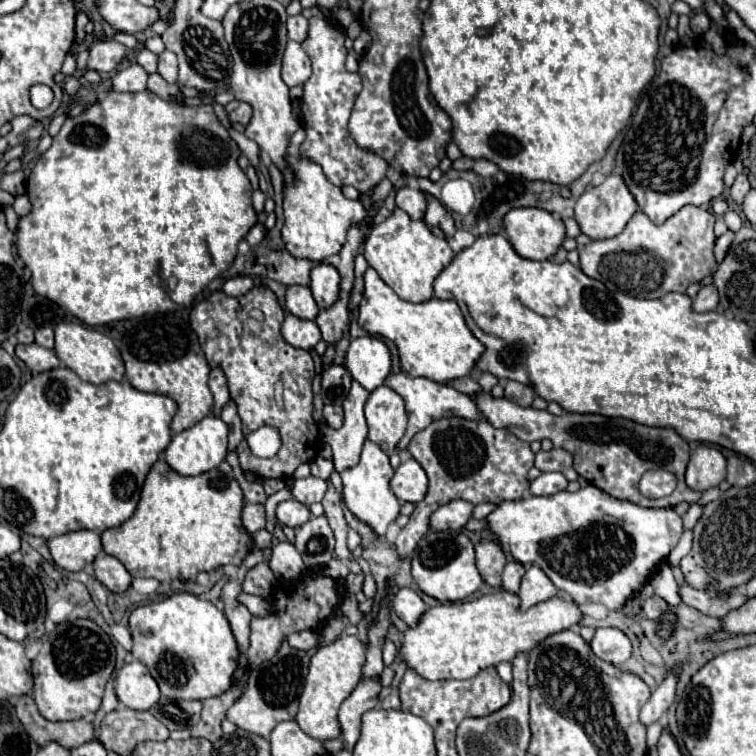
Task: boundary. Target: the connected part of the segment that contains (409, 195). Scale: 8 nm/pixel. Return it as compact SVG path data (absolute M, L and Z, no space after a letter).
M400 188L396 192L396 204L398 208L402 208L410 218L416 220L424 220L424 210L426 210L426 194L420 190L412 190L412 188Z

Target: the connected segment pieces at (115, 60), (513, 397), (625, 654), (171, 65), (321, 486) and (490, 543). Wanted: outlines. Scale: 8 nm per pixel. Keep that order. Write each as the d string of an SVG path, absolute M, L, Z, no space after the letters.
M116 40L98 42L90 48L88 68L96 70L96 72L112 72L120 64L120 60L126 56L126 52L128 52L128 48Z
M508 380L508 382L506 382L504 392L506 392L504 396L506 396L510 402L518 404L518 406L530 406L530 404L534 402L534 398L536 398L532 386L526 386L526 384L520 384L520 382L514 382L514 380Z
M598 628L592 642L592 652L610 664L622 664L632 656L632 644L624 632L618 628Z
M164 50L158 56L158 74L166 82L176 84L176 78L178 78L178 58L176 58L176 54L172 54L170 50Z
M308 476L308 478L296 480L294 486L292 486L294 498L300 500L302 504L306 504L306 506L310 506L312 502L320 502L324 498L326 490L328 490L326 480L316 478L316 476Z
M480 540L476 544L476 566L486 584L500 588L500 576L506 566L506 556L496 540Z

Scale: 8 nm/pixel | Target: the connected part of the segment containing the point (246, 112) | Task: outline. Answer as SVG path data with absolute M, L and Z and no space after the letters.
M242 102L232 114L230 114L230 122L240 122L240 124L248 124L250 122L250 116L252 116L252 108L246 104L246 102Z

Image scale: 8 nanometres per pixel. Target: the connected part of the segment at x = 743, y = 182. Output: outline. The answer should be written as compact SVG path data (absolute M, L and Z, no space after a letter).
M740 174L740 176L736 178L736 182L734 182L734 186L730 188L730 196L732 196L732 200L734 200L736 204L742 204L744 196L748 194L748 190L750 190L750 182L748 182L748 178L746 178L744 174Z

